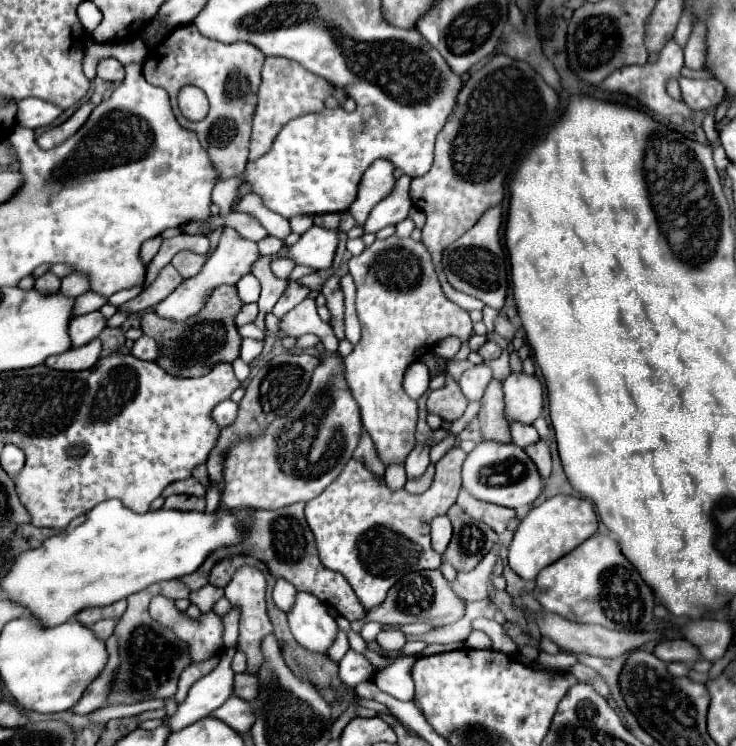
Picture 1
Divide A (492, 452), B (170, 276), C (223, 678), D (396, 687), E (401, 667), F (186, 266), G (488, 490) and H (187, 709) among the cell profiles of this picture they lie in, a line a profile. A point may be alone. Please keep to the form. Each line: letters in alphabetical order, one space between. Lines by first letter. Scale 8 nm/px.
A G
B
C H
D E
F

